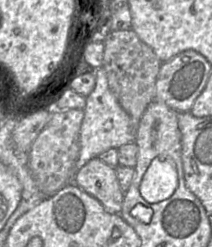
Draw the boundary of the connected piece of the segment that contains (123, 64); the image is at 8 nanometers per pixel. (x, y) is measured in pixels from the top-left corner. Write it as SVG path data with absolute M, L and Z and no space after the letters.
M132 29L111 31L103 43L102 67L109 88L137 127L147 106L155 99L156 80L162 62Z

